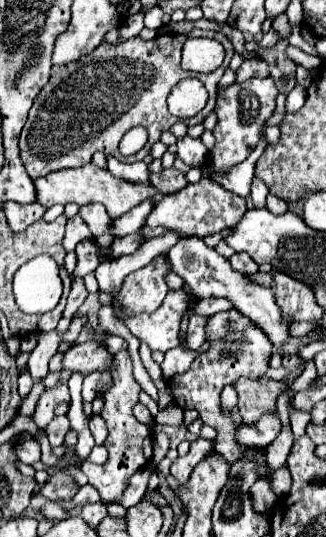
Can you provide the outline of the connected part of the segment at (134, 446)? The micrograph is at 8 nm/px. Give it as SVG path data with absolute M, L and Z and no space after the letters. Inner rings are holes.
M121 351L121 353L115 355L115 371L111 371L111 377L113 377L113 385L101 395L103 401L105 401L101 417L107 423L107 429L109 429L109 435L105 439L109 459L101 467L93 465L89 461L85 461L81 465L81 471L89 477L89 485L93 485L99 491L99 497L101 497L103 503L117 503L123 497L131 475L151 461L153 441L155 441L153 431L147 429L143 423L139 423L133 415L133 407L139 401L141 387L131 373L131 359L129 359L127 351Z

